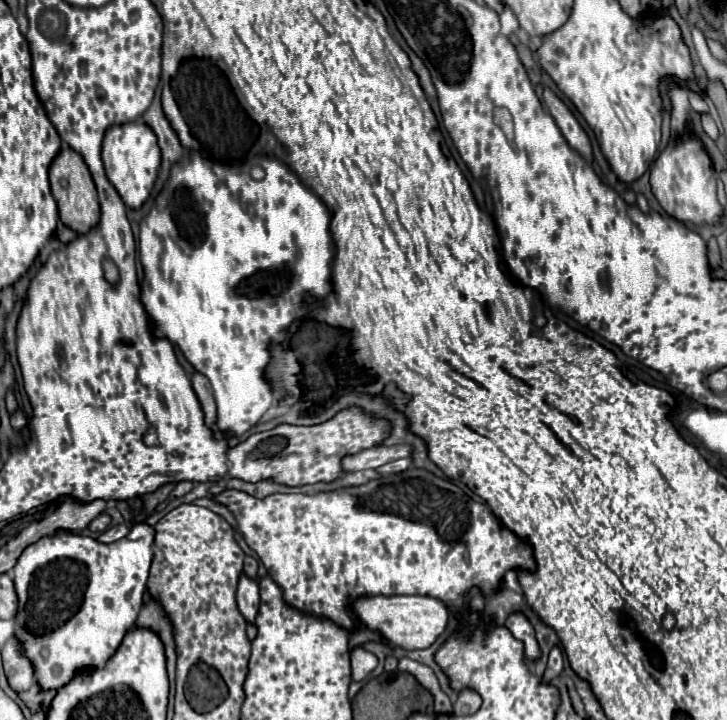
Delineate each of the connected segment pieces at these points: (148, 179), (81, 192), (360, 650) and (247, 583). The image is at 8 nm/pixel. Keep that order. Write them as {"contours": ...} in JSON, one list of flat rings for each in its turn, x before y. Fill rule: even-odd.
{"contours":[[[130,121,106,129,102,141,102,161,106,167,106,175,110,183,116,187,116,191,120,193,122,201,132,209,138,209,148,199,156,183,158,169,162,163,162,153,154,131,144,121]],[[66,143,62,145,58,157,54,159,50,167,50,187,54,193,54,199,58,201,58,211,60,211,60,221,70,227,76,233,88,233,98,221,100,221,100,205,98,205,98,193,94,187,94,181,90,177,90,171,82,159,80,153,76,153,72,147],[62,179,66,185,62,185]],[[354,647,352,651,352,679,362,681,366,675,370,675,378,665,378,659,366,651,364,647]],[[246,573,240,575,238,579,238,591,236,591,236,601,240,613,246,617,246,621,254,621,260,605,260,593,258,593,258,581,250,579]]]}

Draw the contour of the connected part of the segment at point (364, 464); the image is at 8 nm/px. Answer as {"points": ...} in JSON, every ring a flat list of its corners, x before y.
{"points":[[378,445,378,447,370,447,366,451,358,451,354,455,346,455,342,459,342,469,344,471,360,471,360,469,376,469,384,463,402,459,402,457,410,457,410,445]]}

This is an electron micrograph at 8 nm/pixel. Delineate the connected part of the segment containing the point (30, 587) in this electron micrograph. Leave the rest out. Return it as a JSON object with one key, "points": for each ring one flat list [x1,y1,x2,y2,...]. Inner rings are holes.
{"points":[[136,523,130,529,130,535,126,535,124,539,114,541,114,543,100,543,94,537,72,533,66,529,58,529,54,535,46,535,46,537,38,539,38,543,32,543,30,547,26,547,26,551,22,551,22,555,18,557,18,563,14,565,14,587,16,587,16,595,18,595,18,615,12,619,14,627,16,627,14,637,18,639,22,653,30,659,30,663,34,663,34,677,36,677,36,683,40,685,42,691,60,689,60,687,68,685,76,677,78,671,90,671,90,669,104,667,108,663,108,659,116,653,124,635,134,627,138,611,142,607,142,597,144,597,146,581,148,581,148,569,152,563,152,543,154,543,154,529,146,523]]}

